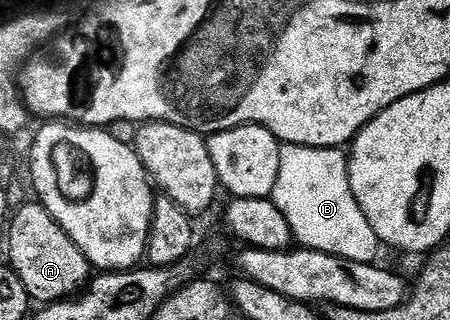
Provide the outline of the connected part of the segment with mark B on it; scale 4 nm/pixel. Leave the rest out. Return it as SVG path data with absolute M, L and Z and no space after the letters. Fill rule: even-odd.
M281 146L281 169L271 202L281 209L294 242L308 251L320 251L345 261L375 263L381 244L349 185L348 156L338 147Z

